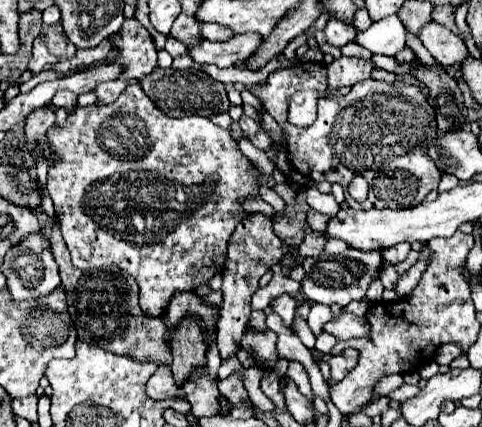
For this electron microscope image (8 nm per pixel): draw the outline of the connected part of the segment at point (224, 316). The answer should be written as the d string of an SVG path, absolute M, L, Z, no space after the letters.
M252 213L250 217L246 217L246 221L238 223L238 229L232 233L230 237L230 245L228 245L228 259L226 259L226 269L222 269L224 275L224 285L222 285L222 293L224 293L224 301L220 307L220 319L216 325L216 347L220 351L222 361L226 361L228 357L236 355L242 345L242 335L246 331L252 307L252 295L256 293L256 289L260 287L258 281L260 277L282 259L284 255L284 243L282 239L274 233L272 229L272 221L260 213Z

